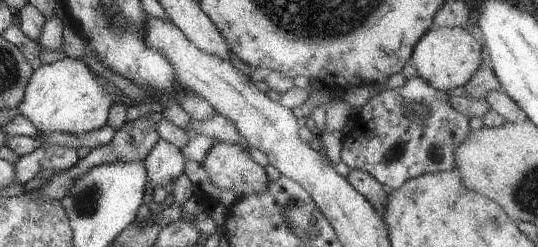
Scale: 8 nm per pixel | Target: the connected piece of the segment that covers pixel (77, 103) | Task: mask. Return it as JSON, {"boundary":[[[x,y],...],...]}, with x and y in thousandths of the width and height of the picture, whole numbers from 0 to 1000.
{"boundary":[[[125,227],[61,279],[43,364],[43,405],[30,429],[35,462],[84,538],[158,543],[180,526],[195,506],[206,421],[221,405],[221,364],[206,332],[177,304],[151,243]]]}

